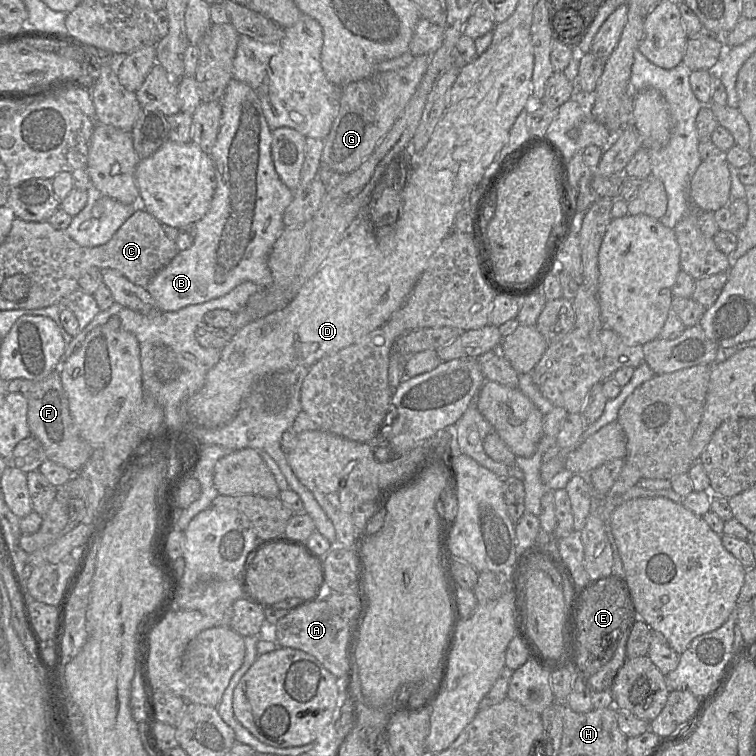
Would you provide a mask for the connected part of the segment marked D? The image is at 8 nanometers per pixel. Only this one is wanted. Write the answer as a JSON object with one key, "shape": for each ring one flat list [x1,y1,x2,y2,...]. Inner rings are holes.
{"shape":[[519,25,499,43,495,56,465,98,446,109,425,148,415,152,413,171,408,183,402,187,397,221,390,227,376,228,368,216,361,215,355,219,317,272,285,308,231,332,230,340,221,349,219,362,207,372,204,386,186,400,186,411,193,423,204,428,225,425,235,417,242,400,259,378,299,366,310,367,320,359,358,342,386,322,406,302,406,296,412,292,430,257,453,231,455,217,462,209,465,197,480,182,495,155,507,142,518,115,531,104,533,66,530,25],[233,354,240,355,238,365,230,361]]}

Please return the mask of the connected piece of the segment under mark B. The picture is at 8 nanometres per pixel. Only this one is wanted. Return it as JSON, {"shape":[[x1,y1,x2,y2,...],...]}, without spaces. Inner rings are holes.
{"shape":[[232,78,220,103,222,115,219,132,210,153,216,175,216,188,210,209,195,223,196,233,191,247,179,251,145,287,155,300,157,309,162,312,178,311,189,305,223,297,243,282,250,281,259,287,270,287,273,283,268,256,285,229,283,216,294,192,282,182,275,170,271,155,272,130,255,91,249,85]]}

